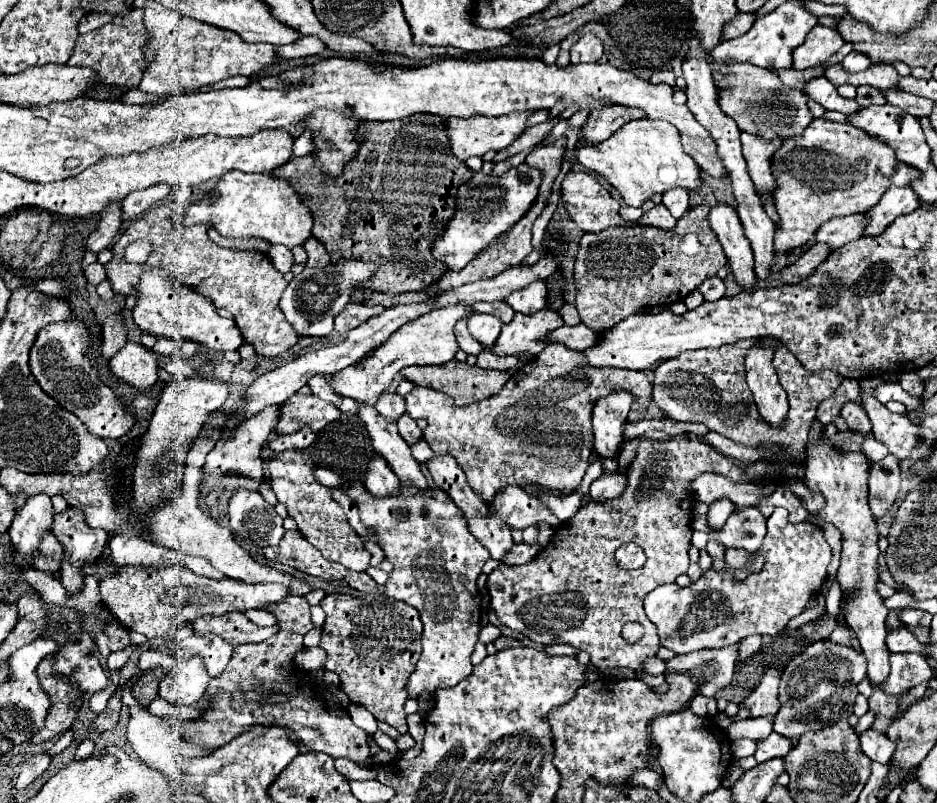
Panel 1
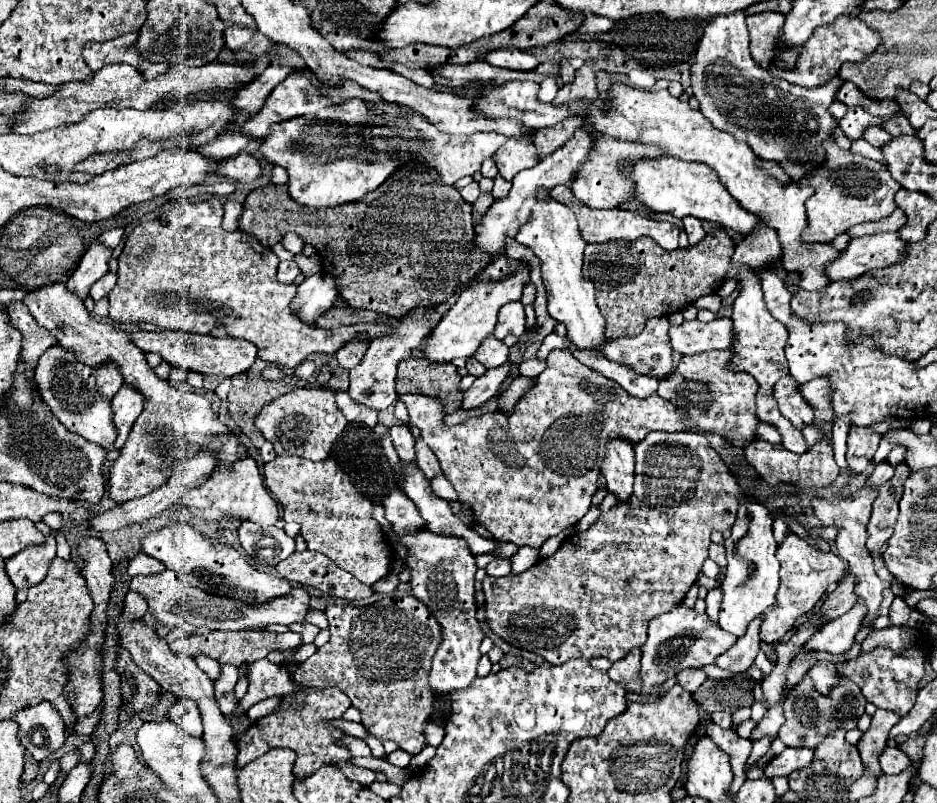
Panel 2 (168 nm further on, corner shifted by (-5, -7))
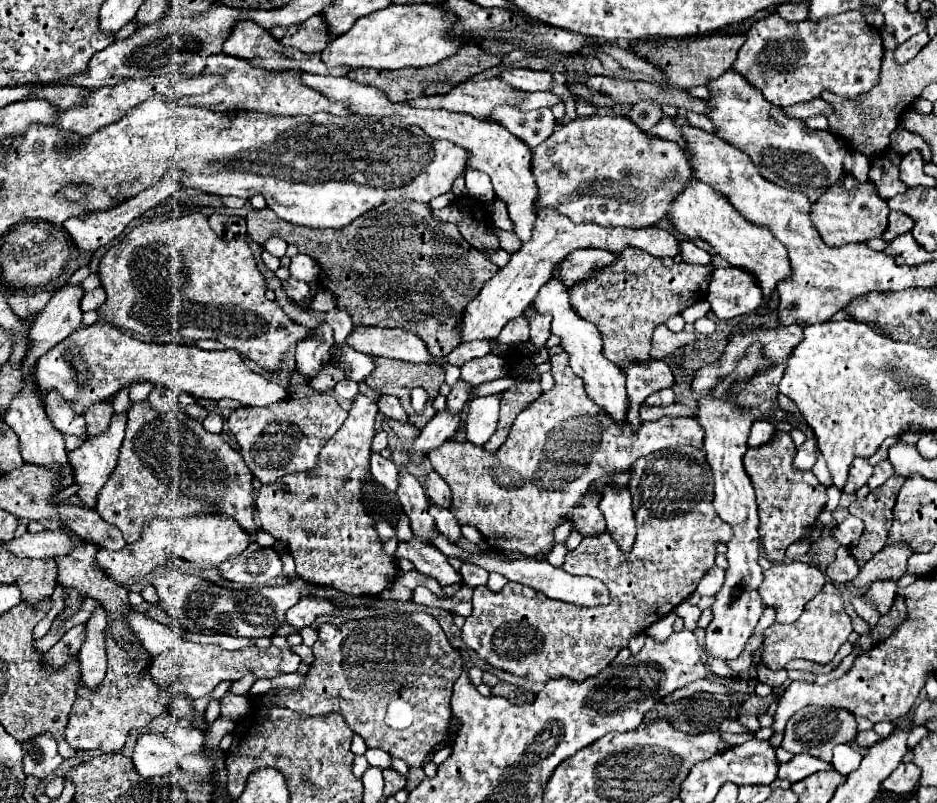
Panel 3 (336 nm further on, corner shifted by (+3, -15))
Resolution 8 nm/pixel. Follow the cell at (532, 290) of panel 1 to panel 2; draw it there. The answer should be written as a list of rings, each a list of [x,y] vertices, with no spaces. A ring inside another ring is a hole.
[[[516,301],[516,303],[508,303],[500,309],[500,315],[502,315],[502,323],[498,321],[496,323],[496,329],[494,329],[494,335],[498,339],[504,339],[508,333],[520,337],[524,333],[524,327],[526,327],[526,313],[524,313],[524,305],[522,301]]]

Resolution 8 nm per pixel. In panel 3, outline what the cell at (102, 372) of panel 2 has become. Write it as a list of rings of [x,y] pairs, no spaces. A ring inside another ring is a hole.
[[[104,401],[104,403],[96,403],[88,409],[88,413],[84,415],[86,419],[86,431],[88,431],[88,439],[94,439],[96,435],[100,435],[100,431],[108,431],[108,423],[112,419],[112,403]]]

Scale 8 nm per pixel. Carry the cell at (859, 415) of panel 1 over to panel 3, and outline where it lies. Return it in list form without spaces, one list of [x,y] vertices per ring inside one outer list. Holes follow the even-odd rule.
[[[856,457],[852,467],[850,467],[850,475],[848,475],[848,483],[846,483],[844,491],[856,493],[860,487],[864,487],[868,483],[870,477],[872,477],[872,465],[868,463],[868,459]]]

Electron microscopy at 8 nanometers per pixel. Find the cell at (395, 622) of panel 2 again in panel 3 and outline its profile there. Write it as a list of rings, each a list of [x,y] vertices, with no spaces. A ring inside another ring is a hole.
[[[388,613],[380,617],[346,621],[340,627],[324,623],[318,629],[318,641],[314,643],[312,651],[316,659],[310,665],[310,673],[302,689],[280,689],[280,693],[266,693],[262,699],[276,701],[278,705],[308,717],[340,713],[346,725],[364,739],[366,747],[382,749],[392,757],[406,761],[408,767],[422,767],[430,759],[432,751],[448,741],[452,721],[450,697],[452,687],[462,673],[462,661],[460,653],[450,645],[442,627],[432,615]]]

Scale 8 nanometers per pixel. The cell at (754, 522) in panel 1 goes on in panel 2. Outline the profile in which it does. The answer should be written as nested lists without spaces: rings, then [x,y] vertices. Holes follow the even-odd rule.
[[[712,543],[710,545],[710,557],[718,563],[720,569],[724,569],[726,567],[726,547],[724,547],[724,543]]]

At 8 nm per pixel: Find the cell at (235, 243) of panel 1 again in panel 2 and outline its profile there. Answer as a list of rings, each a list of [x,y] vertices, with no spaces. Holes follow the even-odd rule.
[[[226,201],[224,203],[224,229],[226,231],[238,231],[238,221],[242,215],[242,203]]]

